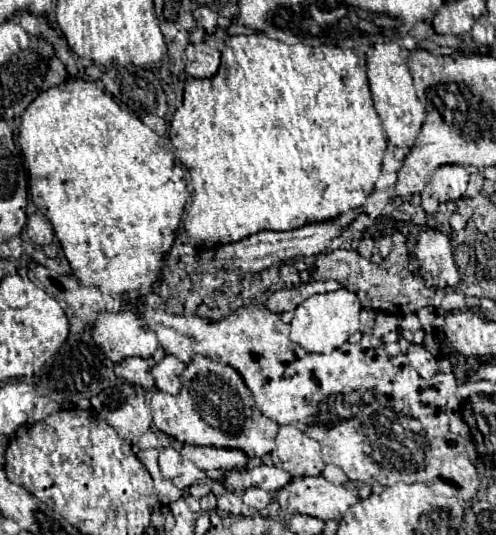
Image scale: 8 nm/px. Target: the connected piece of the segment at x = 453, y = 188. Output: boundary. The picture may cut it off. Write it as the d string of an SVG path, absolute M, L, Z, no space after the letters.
M442 165L432 173L428 187L438 201L456 201L464 195L466 183L468 183L468 173L464 167Z

